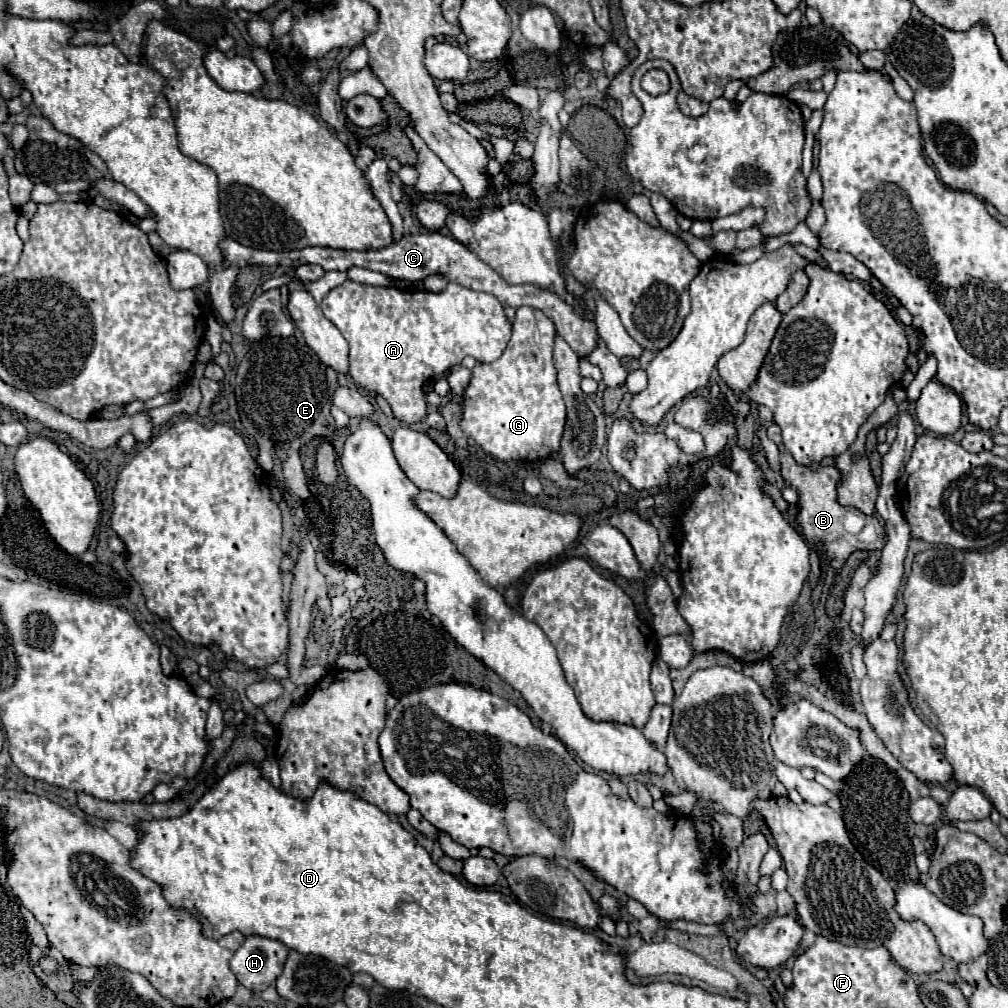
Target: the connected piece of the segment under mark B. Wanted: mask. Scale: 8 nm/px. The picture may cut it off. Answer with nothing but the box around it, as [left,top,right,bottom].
[768,424,884,570]

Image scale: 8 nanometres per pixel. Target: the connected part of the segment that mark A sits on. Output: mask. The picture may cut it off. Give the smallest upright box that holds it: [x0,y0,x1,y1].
[320,280,512,424]

